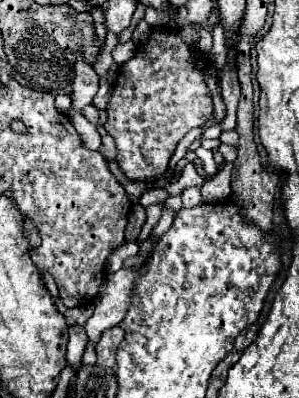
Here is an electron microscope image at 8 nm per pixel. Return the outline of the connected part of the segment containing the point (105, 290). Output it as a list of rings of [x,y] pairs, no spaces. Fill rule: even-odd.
[[[121,268],[119,272],[107,274],[95,298],[95,312],[85,322],[85,332],[91,342],[99,342],[101,330],[113,328],[123,320],[133,296],[131,288],[137,276],[139,276],[139,268],[131,268],[131,270]]]

